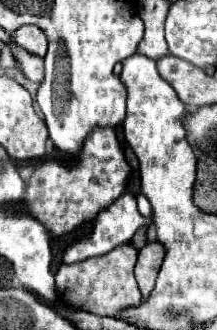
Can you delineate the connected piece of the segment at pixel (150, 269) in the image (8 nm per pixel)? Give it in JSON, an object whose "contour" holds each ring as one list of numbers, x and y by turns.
{"contour":[[157,241,147,243,139,251,139,259,137,259,137,265,135,265,135,277,137,277,143,301,147,299,147,295,155,287,155,277,157,277,157,271,161,267,163,253,165,251,163,251,161,243,157,243]]}

